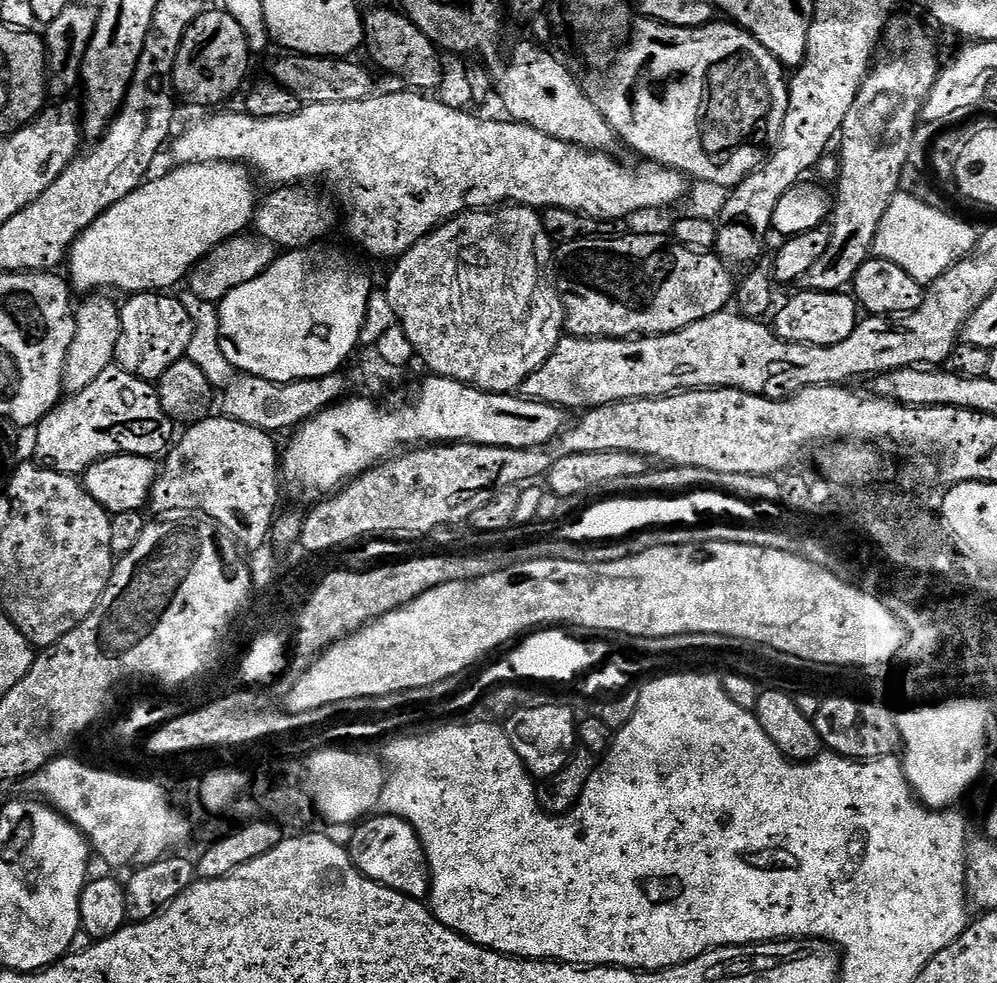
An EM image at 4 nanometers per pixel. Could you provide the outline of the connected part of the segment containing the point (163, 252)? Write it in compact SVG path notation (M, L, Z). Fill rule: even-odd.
M211 160L205 164L182 164L173 167L173 172L168 172L165 176L149 179L147 182L135 188L126 198L122 198L122 202L118 202L114 206L110 206L110 210L106 210L106 214L102 214L94 223L86 229L81 236L72 244L72 250L68 253L66 261L67 275L70 277L70 284L77 293L80 294L96 294L101 290L112 290L108 288L117 288L123 294L135 294L145 290L172 290L176 283L183 281L188 273L192 271L192 267L206 255L214 246L218 246L223 240L229 240L231 236L241 235L245 231L244 228L253 223L258 207L258 196L256 198L256 188L252 185L254 176L251 171L243 164L227 164L221 160Z

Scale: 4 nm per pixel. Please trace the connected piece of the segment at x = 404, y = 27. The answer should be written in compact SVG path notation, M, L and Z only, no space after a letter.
M372 8L363 13L364 42L368 48L371 63L377 69L389 72L400 80L405 80L407 87L428 94L436 90L441 78L442 56L436 45L418 30L418 26L403 11L395 12L392 8Z

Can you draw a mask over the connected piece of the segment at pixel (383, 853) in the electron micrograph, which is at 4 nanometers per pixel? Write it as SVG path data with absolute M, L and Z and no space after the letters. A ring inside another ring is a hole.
M376 814L365 819L359 828L360 832L354 833L352 841L347 841L346 844L348 855L357 870L375 884L401 892L411 900L423 901L430 892L428 859L420 835L414 831L411 824L397 816Z

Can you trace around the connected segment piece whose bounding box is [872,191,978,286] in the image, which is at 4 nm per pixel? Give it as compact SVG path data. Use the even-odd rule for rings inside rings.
M899 191L890 202L886 214L882 214L878 234L874 234L872 256L894 262L894 266L902 266L910 278L927 286L972 251L977 235L977 229L951 216L948 210L926 206L926 202L918 202L918 198Z

